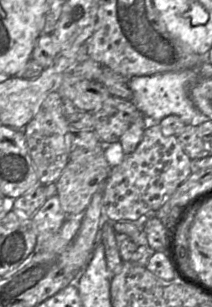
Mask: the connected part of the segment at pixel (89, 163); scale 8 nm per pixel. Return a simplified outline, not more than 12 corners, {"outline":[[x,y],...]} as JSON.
{"outline":[[104,149],[70,159],[56,181],[66,215],[84,213],[111,172]]}

